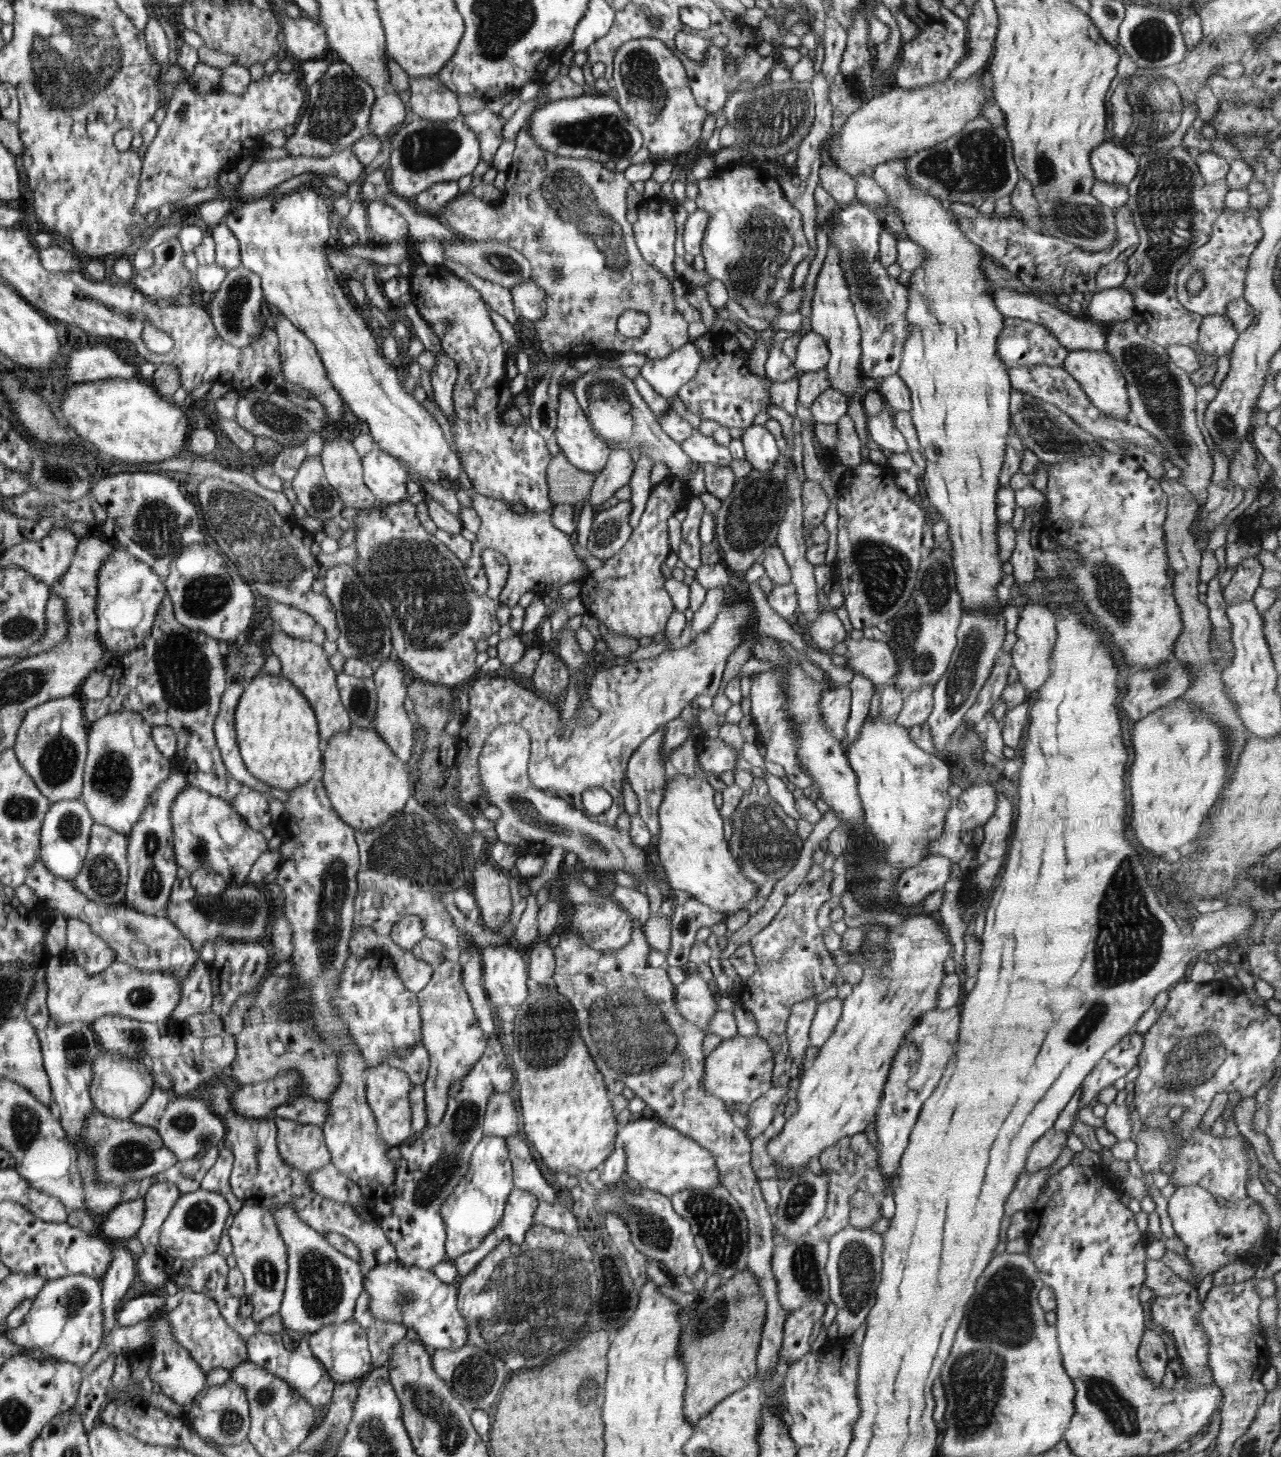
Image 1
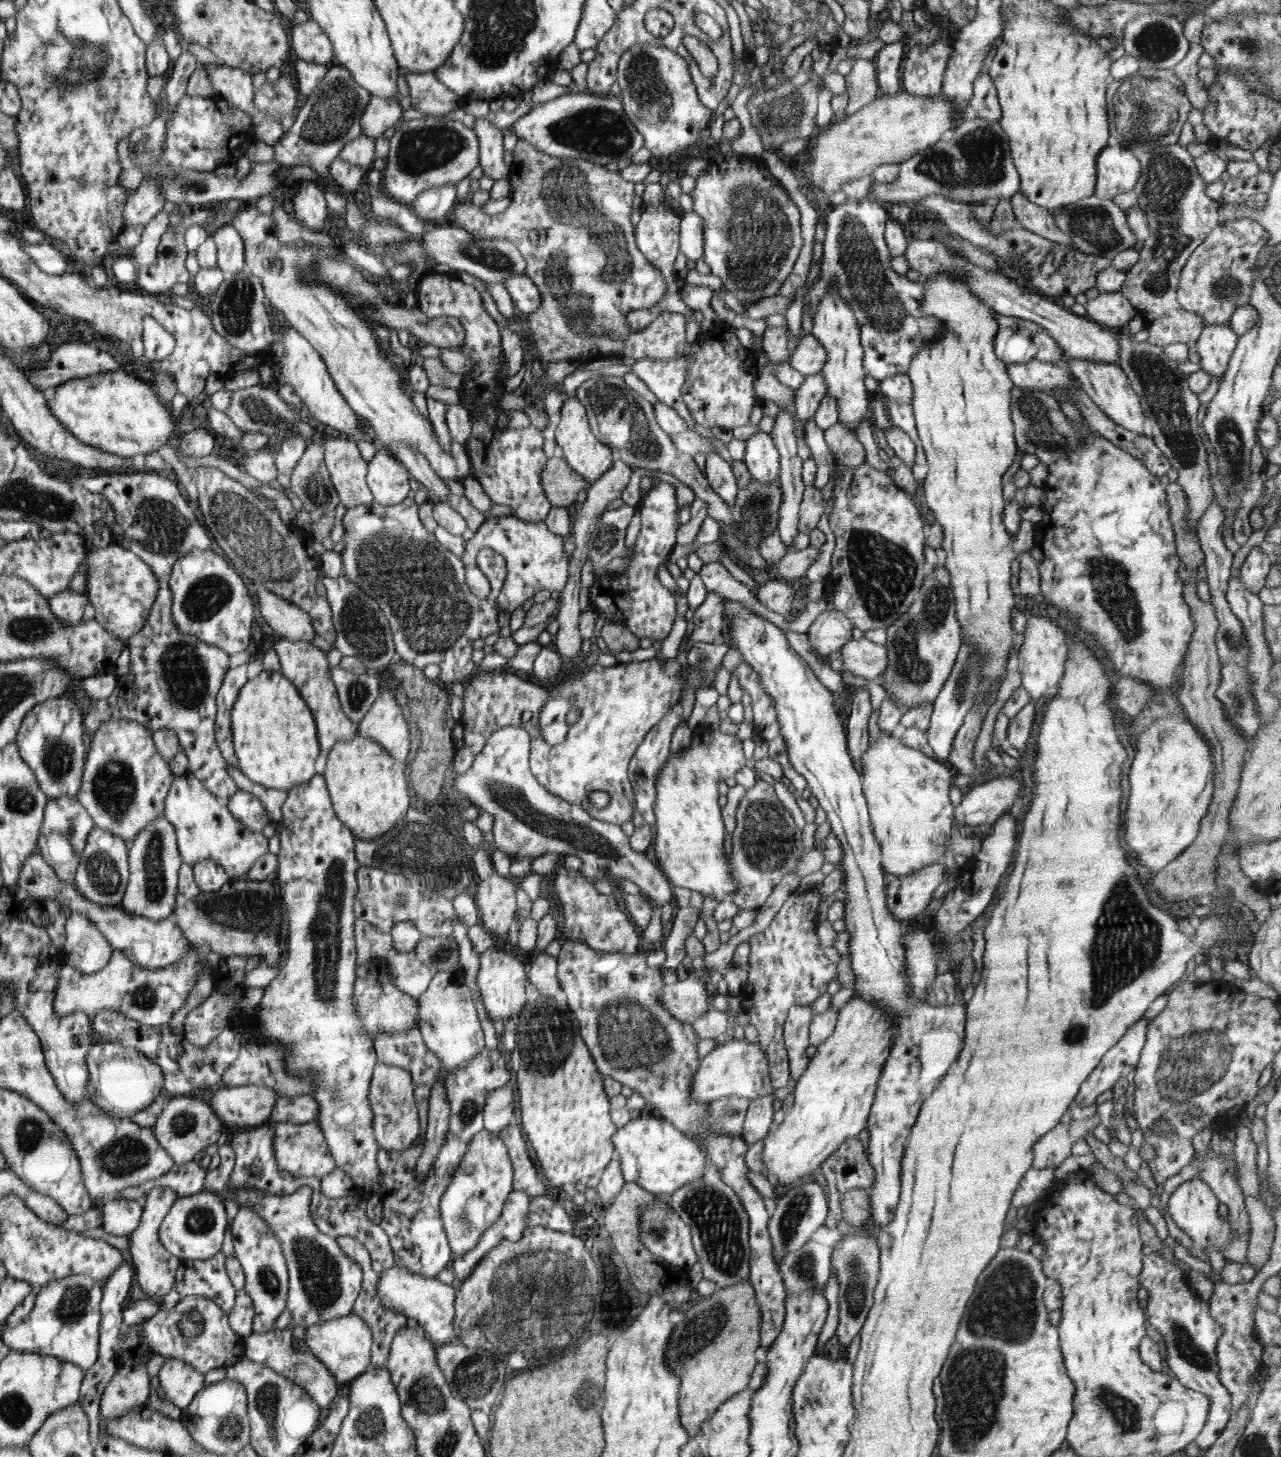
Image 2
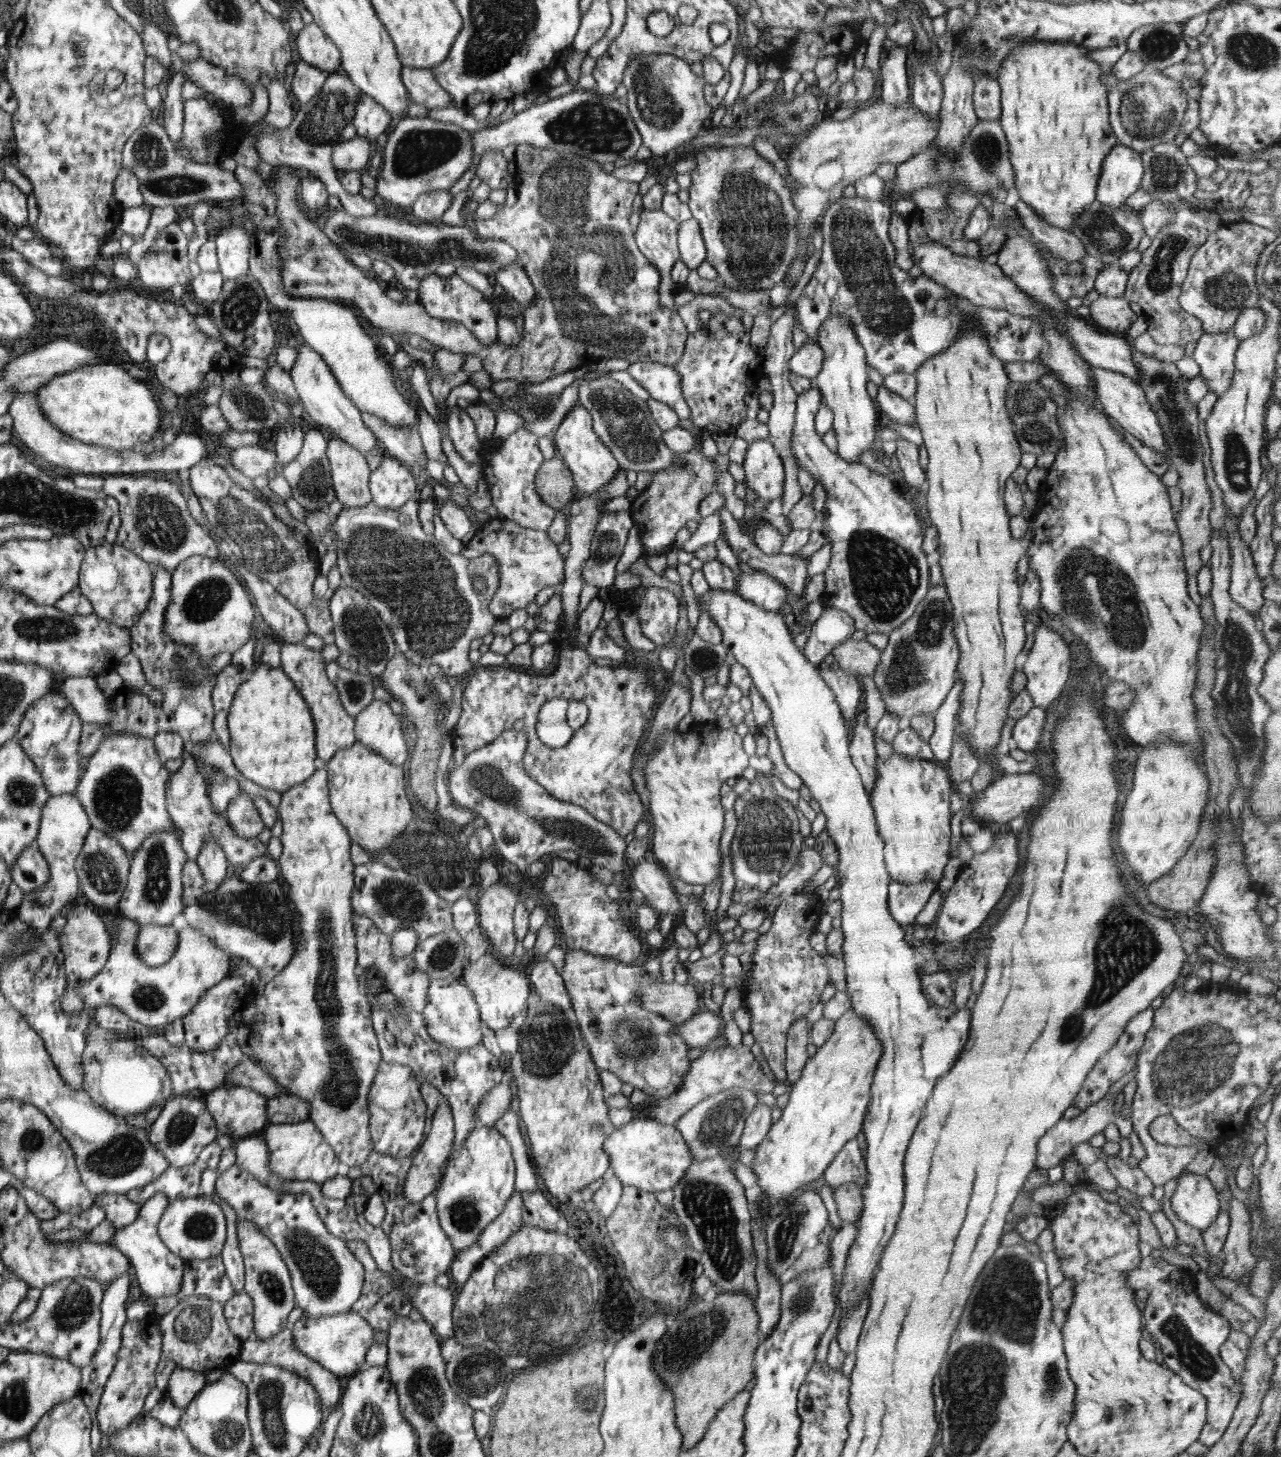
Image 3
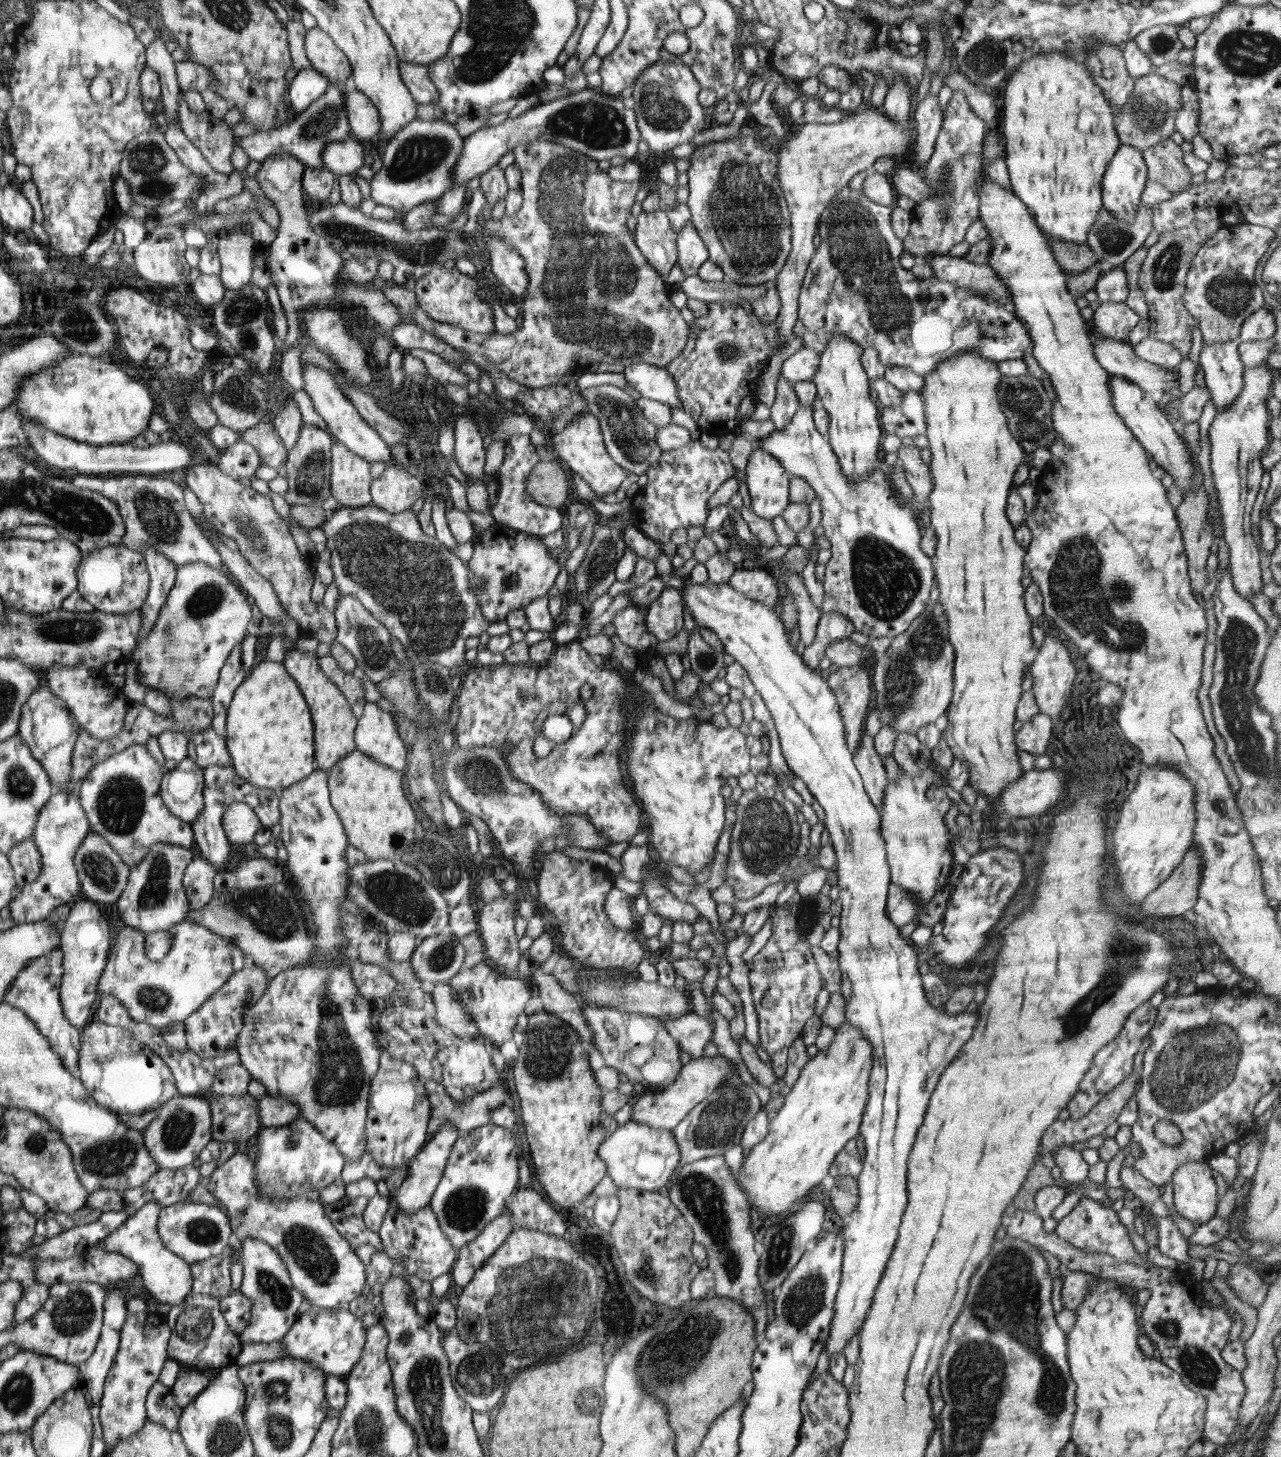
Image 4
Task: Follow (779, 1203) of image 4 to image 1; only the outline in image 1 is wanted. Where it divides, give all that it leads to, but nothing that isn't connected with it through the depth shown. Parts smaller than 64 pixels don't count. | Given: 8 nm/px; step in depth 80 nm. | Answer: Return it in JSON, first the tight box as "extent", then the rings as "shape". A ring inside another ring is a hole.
{"extent":[766,913,953,1176],"shape":[[[920,913],[910,916],[905,919],[902,924],[891,929],[890,936],[887,937],[889,938],[887,940],[887,945],[885,946],[885,948],[887,948],[887,956],[889,956],[889,959],[882,966],[876,962],[871,963],[864,955],[860,955],[859,953],[850,954],[851,962],[859,964],[863,968],[863,977],[857,985],[853,986],[852,994],[843,1000],[841,1017],[836,1023],[830,1038],[822,1045],[822,1048],[819,1048],[818,1056],[816,1056],[816,1059],[812,1062],[812,1066],[802,1071],[800,1076],[800,1087],[796,1093],[798,1111],[786,1120],[786,1124],[780,1134],[776,1138],[772,1138],[766,1146],[768,1155],[771,1157],[773,1164],[775,1166],[777,1165],[777,1167],[780,1166],[783,1172],[789,1172],[792,1176],[796,1171],[808,1170],[811,1159],[814,1157],[820,1158],[822,1150],[828,1150],[830,1146],[834,1146],[834,1143],[838,1143],[842,1138],[864,1133],[866,1127],[874,1122],[881,1098],[883,1097],[883,1088],[886,1086],[887,1076],[889,1075],[892,1061],[894,1060],[898,1049],[905,1043],[905,1035],[916,1026],[919,1018],[921,1018],[925,1012],[930,1012],[937,1008],[939,988],[946,975],[944,972],[944,962],[946,962],[946,958],[951,957],[953,951],[949,936],[946,935],[944,928],[942,928],[942,924],[940,924],[936,918],[932,917],[929,913]]]}

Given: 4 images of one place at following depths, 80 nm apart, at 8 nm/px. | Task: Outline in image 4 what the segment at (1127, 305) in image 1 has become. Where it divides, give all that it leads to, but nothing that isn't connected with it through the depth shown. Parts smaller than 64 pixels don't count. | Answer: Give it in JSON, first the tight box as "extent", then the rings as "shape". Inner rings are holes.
{"extent":[1090,302,1138,342],"shape":[[[1101,302],[1094,312],[1090,325],[1096,335],[1128,342],[1128,334],[1138,322],[1138,314],[1125,303]]]}

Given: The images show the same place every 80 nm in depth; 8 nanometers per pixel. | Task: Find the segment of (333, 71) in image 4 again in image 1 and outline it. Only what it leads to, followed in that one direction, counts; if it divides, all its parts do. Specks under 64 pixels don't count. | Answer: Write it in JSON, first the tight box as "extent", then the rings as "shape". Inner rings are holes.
{"extent":[280,13,332,61],"shape":[[[285,13],[280,15],[286,48],[292,58],[296,61],[308,61],[332,56],[328,34],[317,21],[304,14],[298,18],[292,18]]]}

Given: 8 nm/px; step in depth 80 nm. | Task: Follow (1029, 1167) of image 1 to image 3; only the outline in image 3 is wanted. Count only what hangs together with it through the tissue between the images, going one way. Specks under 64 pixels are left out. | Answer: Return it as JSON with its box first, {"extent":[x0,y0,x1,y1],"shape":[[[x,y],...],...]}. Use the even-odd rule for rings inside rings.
{"extent":[1035,1094,1117,1171],"shape":[[[1117,1094],[1113,1097],[1103,1097],[1098,1102],[1089,1106],[1084,1112],[1081,1112],[1072,1120],[1061,1119],[1052,1129],[1040,1138],[1037,1144],[1037,1160],[1035,1167],[1048,1171],[1051,1168],[1059,1166],[1066,1161],[1070,1155],[1073,1155],[1074,1149],[1079,1143],[1089,1142],[1097,1134],[1104,1132],[1109,1124],[1114,1123],[1114,1101]]]}

